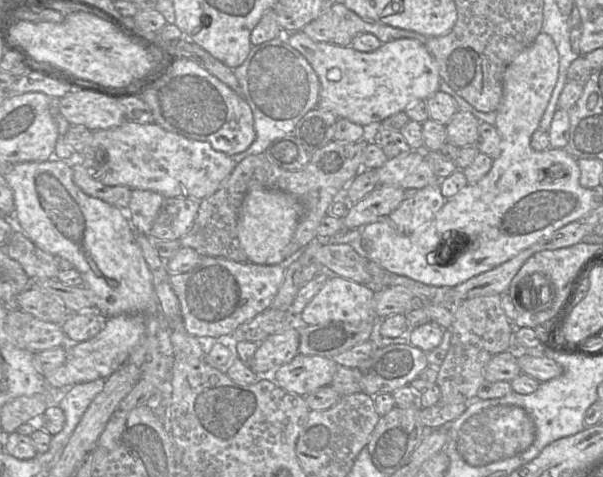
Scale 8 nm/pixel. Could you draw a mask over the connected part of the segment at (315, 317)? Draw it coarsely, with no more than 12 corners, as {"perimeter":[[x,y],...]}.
{"perimeter":[[331,275],[301,325],[378,323],[372,287]]}

